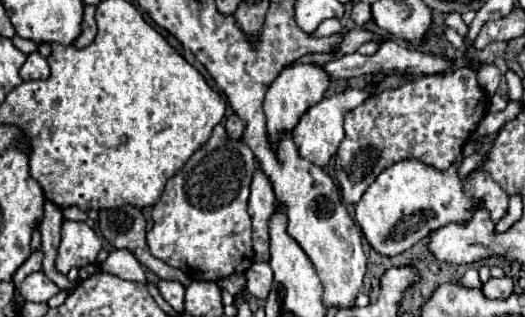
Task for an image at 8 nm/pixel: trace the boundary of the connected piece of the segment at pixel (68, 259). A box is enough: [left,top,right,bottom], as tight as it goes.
[55,220,101,274]

